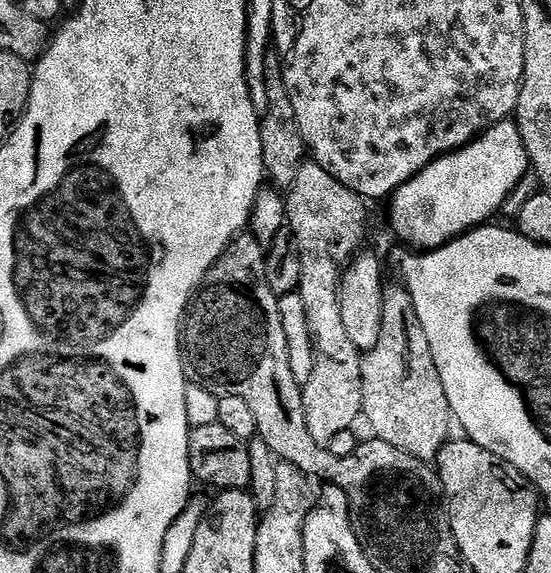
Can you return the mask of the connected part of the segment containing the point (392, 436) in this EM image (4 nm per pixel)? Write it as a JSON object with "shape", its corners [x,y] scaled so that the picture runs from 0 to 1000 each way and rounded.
{"shape":[[[704,494],[695,504],[695,532],[691,534],[691,586],[684,590],[684,604],[659,621],[655,637],[659,661],[659,726],[673,738],[673,747],[719,791],[742,792],[748,803],[782,806],[795,798],[820,759],[822,728],[815,695],[808,688],[808,674],[800,667],[800,653],[793,653],[793,639],[786,632],[786,611],[779,611],[779,590],[771,590],[771,576],[757,555],[757,541],[746,527],[746,515],[730,494]]]}

